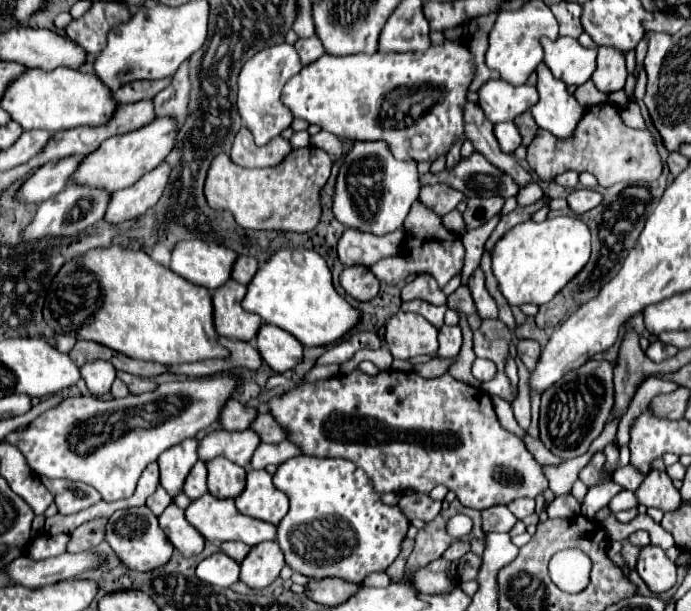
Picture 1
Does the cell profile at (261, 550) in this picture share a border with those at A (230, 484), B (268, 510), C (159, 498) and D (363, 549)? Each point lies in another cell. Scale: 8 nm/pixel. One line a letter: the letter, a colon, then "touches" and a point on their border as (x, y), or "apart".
A: apart
B: apart
C: apart
D: touches (281, 551)

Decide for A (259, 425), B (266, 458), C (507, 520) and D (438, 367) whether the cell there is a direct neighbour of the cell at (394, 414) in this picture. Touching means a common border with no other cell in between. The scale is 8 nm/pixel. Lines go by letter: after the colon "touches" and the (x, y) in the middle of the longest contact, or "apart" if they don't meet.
A: touches (276, 421)
B: touches (294, 444)
C: touches (493, 505)
D: touches (428, 377)

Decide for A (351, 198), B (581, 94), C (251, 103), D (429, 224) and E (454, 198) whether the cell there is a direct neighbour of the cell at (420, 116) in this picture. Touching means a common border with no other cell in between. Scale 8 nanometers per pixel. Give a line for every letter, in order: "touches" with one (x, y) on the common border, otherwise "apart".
A: touches (390, 148)
B: apart
C: touches (282, 90)
D: apart
E: apart

